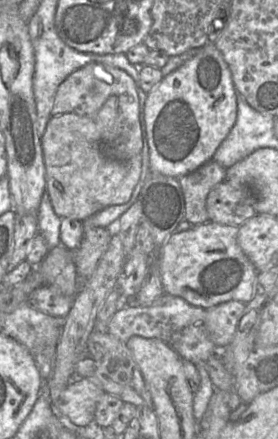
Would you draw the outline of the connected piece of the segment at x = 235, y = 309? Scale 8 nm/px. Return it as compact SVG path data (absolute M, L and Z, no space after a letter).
M230 300L206 309L208 334L217 349L223 350L232 342L245 308L245 303Z

